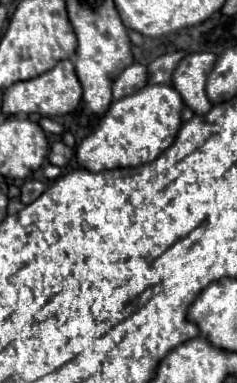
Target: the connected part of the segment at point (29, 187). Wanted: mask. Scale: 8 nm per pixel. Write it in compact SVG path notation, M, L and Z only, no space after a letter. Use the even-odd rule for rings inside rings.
M26 180L22 184L22 196L20 196L20 200L24 204L32 204L44 190L46 190L44 182L40 182L40 180Z

